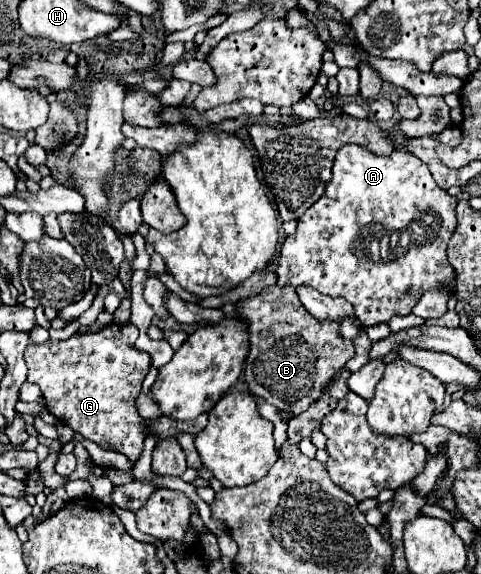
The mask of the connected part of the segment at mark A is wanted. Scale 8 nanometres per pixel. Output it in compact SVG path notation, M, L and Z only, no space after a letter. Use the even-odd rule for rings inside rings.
M345 145L337 151L335 157L335 165L333 165L333 177L325 187L325 193L321 195L321 199L317 203L313 203L303 217L297 221L297 231L293 235L289 235L279 251L279 263L277 263L277 285L291 285L297 287L301 283L317 289L323 295L329 297L343 297L345 301L349 301L355 309L355 317L361 321L363 327L369 325L377 325L377 323L387 323L391 317L395 315L409 315L411 309L417 305L417 301L421 299L421 295L429 289L439 289L441 285L453 285L455 281L455 273L453 267L447 261L447 243L457 227L457 217L455 217L455 205L457 205L457 197L447 195L445 189L441 189L435 179L431 177L427 165L413 157L413 153L409 151L401 151L395 149L391 155L375 155L371 151L367 151L365 147L355 147L355 145Z

